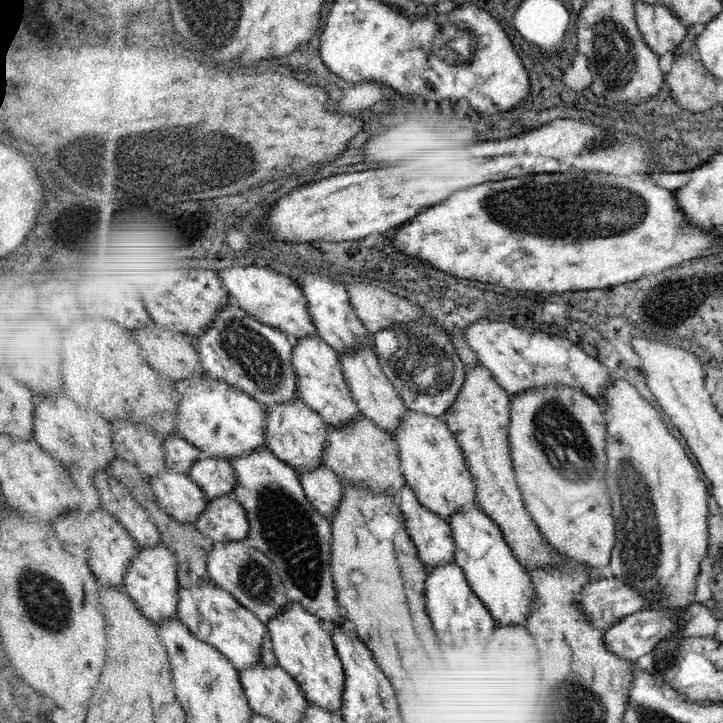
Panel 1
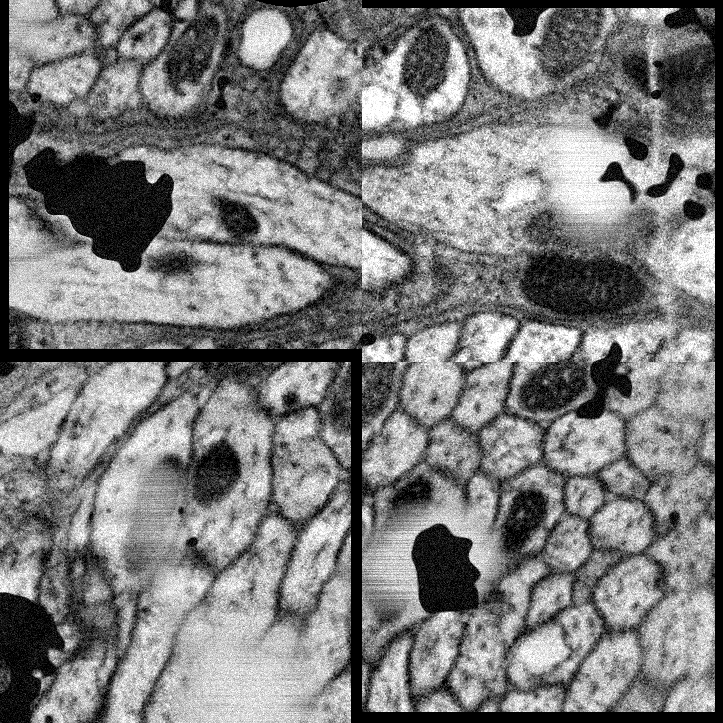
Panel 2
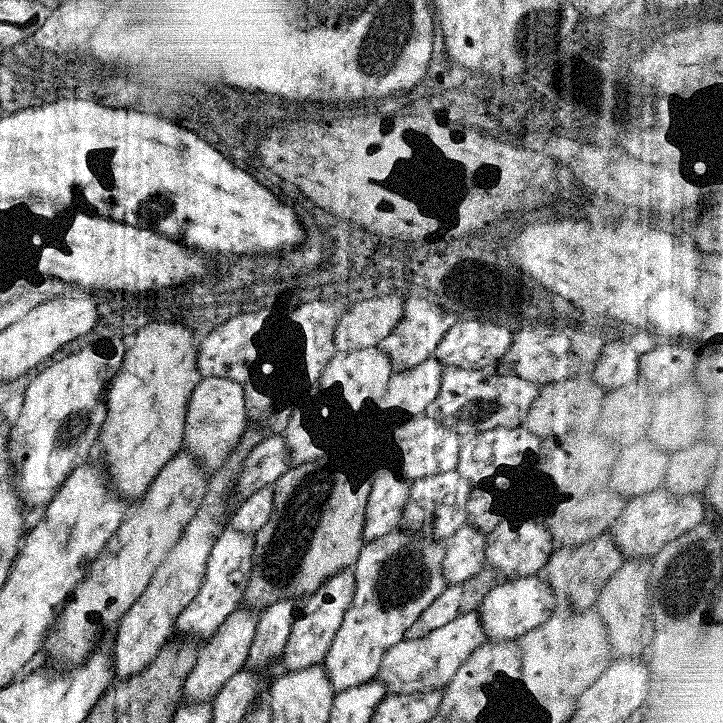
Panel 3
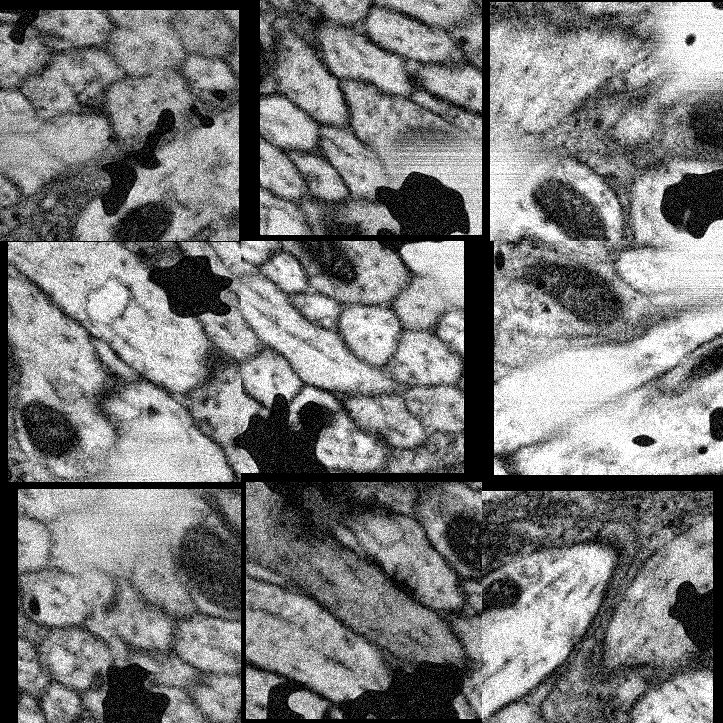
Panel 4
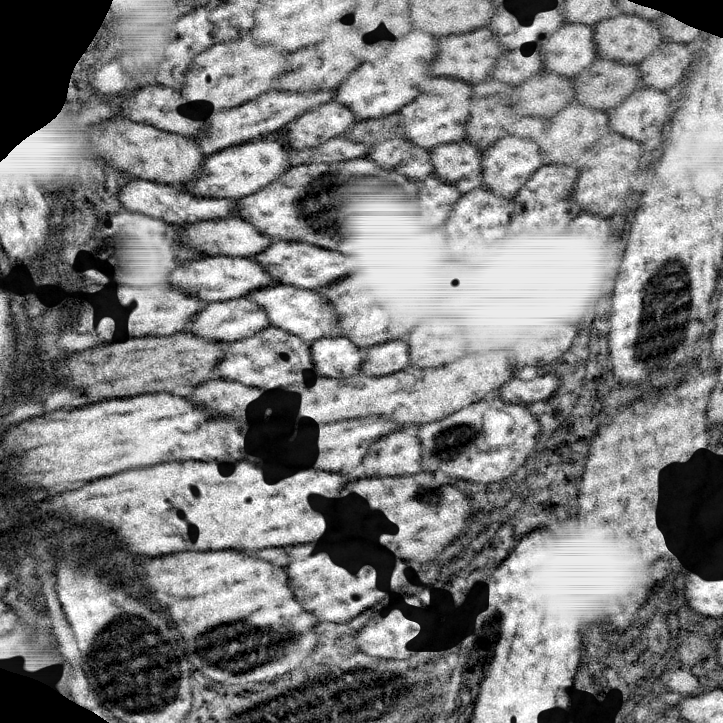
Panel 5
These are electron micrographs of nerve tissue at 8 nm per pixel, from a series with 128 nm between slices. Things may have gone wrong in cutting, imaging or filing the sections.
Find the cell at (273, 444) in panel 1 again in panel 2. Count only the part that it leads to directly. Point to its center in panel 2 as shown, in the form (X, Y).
(504, 446)

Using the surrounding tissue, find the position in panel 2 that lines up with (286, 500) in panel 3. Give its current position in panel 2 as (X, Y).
(396, 501)

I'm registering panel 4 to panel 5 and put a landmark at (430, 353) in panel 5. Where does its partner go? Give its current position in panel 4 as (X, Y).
(378, 341)

